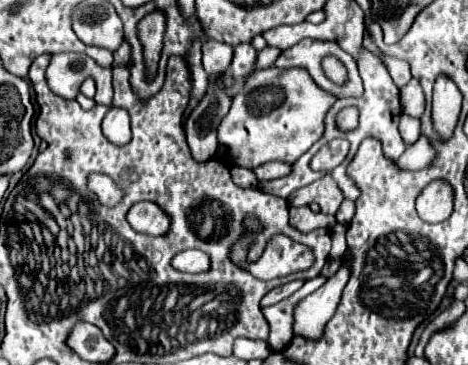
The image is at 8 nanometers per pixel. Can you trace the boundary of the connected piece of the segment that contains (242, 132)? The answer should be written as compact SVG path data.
M303 68L257 70L245 80L245 88L233 96L229 114L219 126L219 142L233 158L235 166L257 168L271 160L293 164L303 156L325 130L325 114L335 104L335 96L319 88Z

